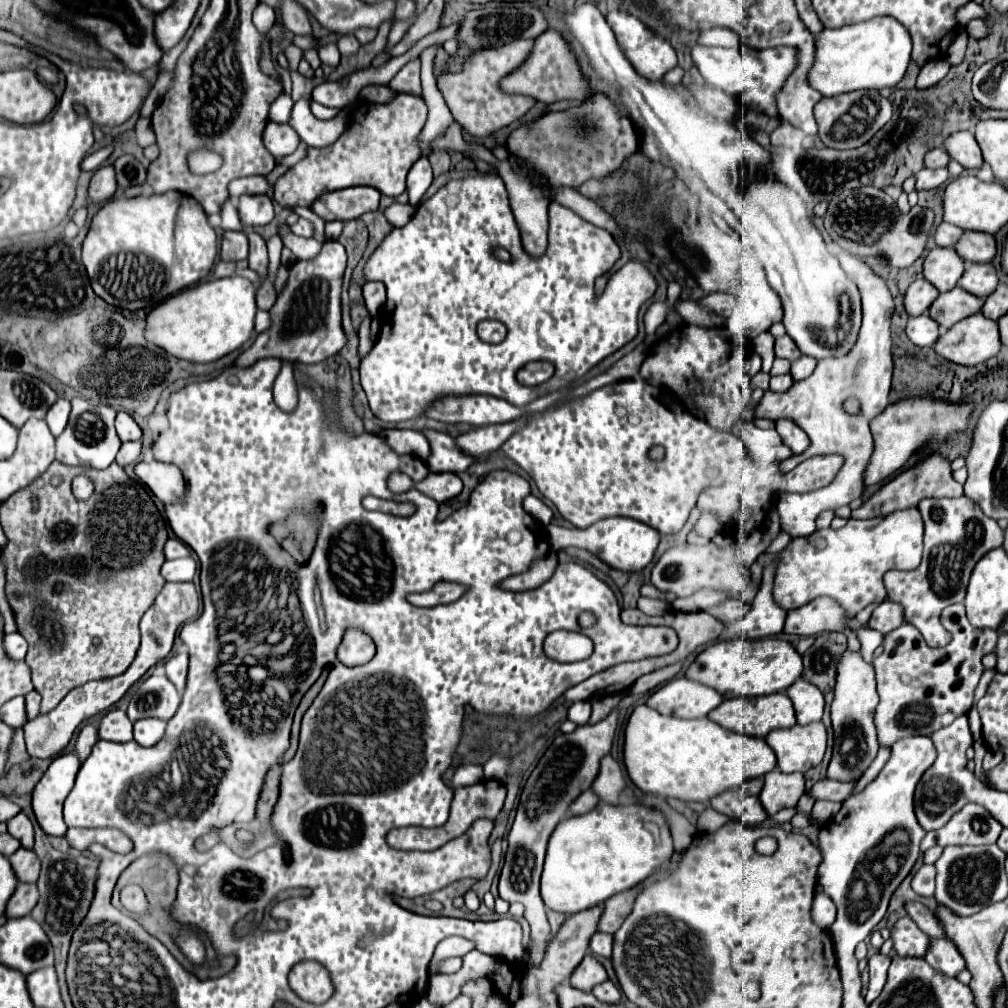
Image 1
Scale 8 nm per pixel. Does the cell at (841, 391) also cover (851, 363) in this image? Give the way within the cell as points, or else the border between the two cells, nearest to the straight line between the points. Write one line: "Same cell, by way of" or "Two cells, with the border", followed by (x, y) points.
Same cell, by way of (848, 380)

